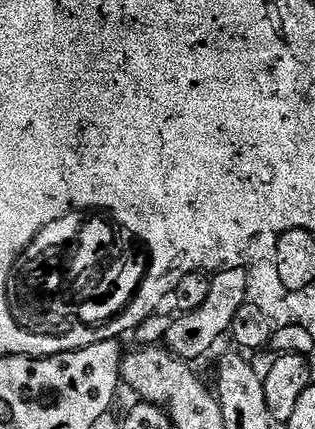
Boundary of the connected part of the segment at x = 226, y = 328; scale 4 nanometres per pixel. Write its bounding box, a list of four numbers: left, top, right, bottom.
[165,266,248,362]

